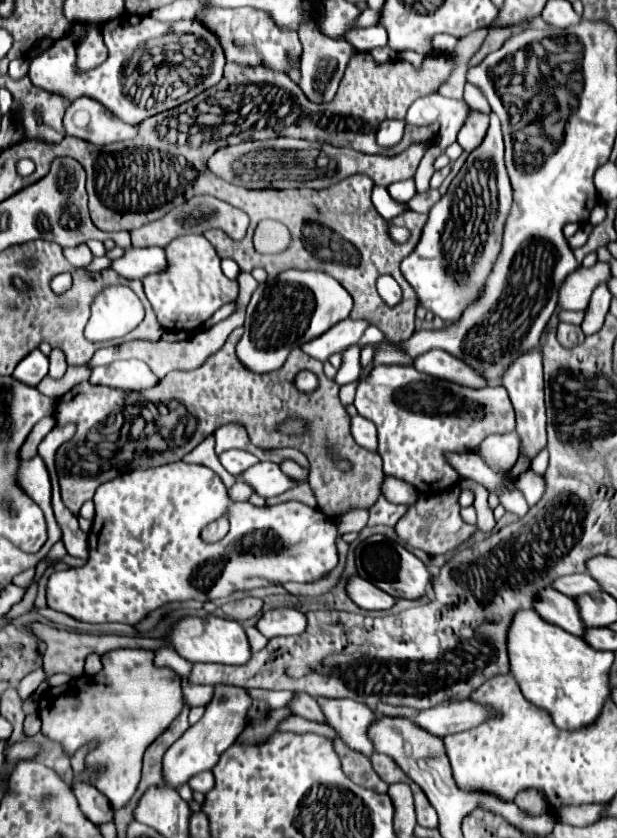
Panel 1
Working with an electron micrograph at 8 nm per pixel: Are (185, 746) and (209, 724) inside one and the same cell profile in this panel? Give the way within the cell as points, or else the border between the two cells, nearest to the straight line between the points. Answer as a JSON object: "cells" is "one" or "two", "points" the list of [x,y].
{"cells":"one","points":[[196,733]]}

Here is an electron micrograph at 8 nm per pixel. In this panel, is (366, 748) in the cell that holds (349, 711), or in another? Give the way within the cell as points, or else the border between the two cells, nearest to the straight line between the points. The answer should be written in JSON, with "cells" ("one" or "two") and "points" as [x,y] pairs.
{"cells":"one","points":[[357,739]]}

